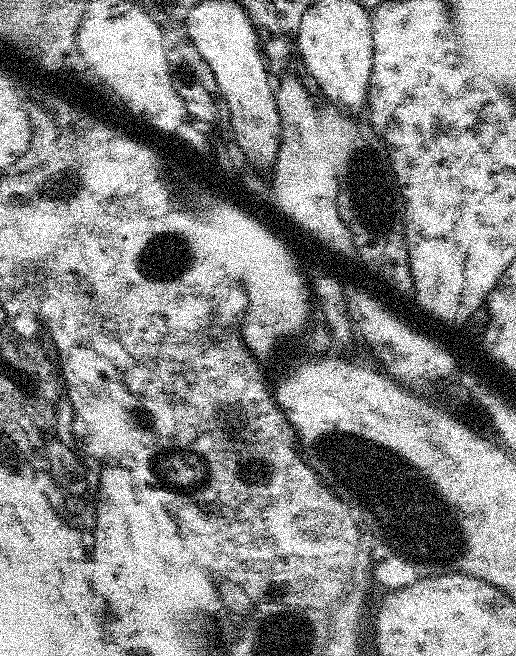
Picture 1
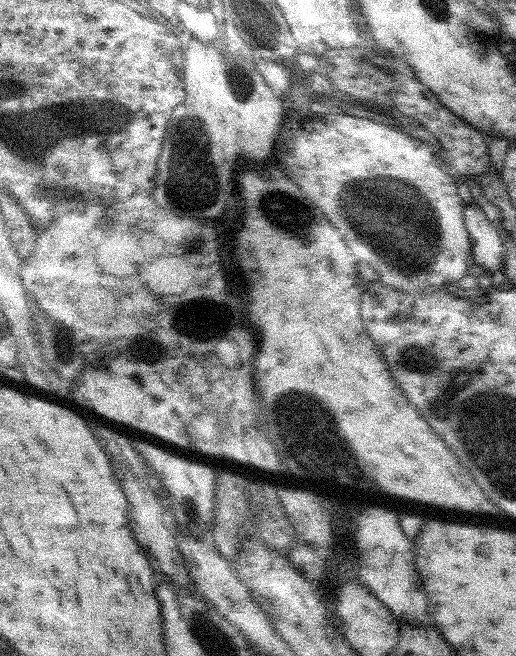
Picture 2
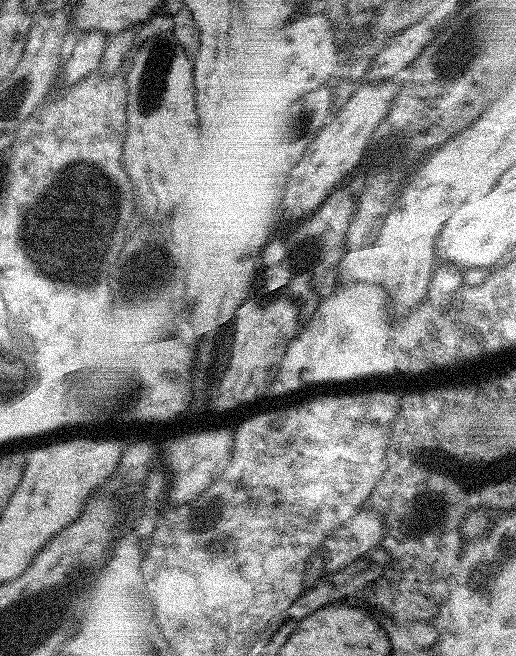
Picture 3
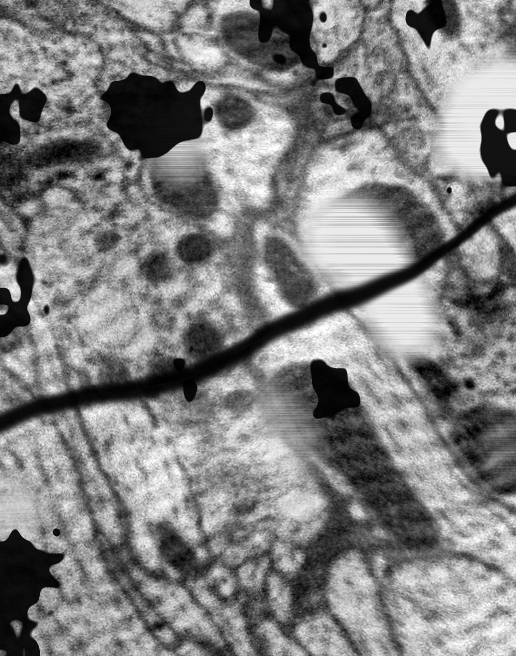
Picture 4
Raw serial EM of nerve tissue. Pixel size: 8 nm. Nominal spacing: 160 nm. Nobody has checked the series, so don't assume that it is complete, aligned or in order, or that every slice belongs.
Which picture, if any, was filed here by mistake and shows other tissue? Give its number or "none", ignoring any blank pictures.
none

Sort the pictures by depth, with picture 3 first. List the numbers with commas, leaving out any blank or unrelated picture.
3, 1, 4, 2

